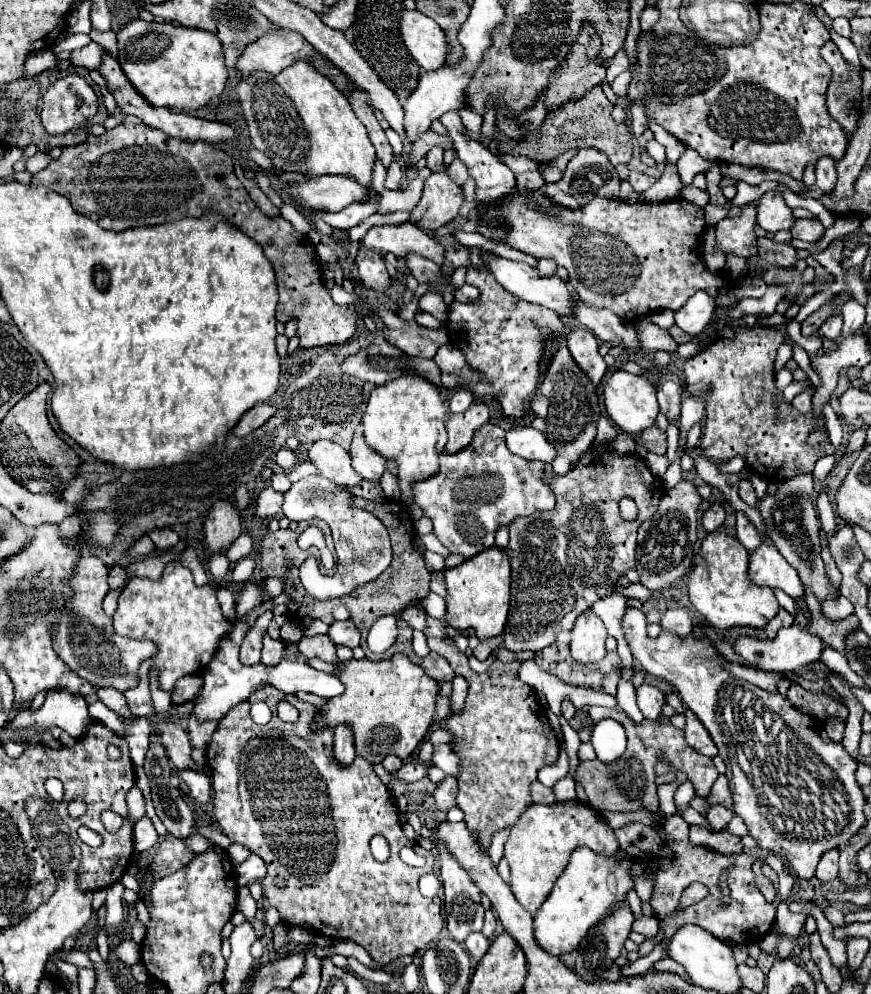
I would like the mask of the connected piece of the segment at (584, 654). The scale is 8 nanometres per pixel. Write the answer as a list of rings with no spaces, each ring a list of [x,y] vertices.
[[[585,611],[577,617],[571,629],[571,655],[579,663],[595,663],[605,657],[607,629],[603,621],[593,613]]]

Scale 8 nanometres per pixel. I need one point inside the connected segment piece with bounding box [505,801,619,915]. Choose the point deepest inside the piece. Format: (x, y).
(541, 842)

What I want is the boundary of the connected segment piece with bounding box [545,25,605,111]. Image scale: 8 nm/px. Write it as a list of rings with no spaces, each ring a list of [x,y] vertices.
[[[585,25],[581,35],[579,35],[579,39],[575,41],[569,57],[561,63],[561,67],[551,77],[549,91],[545,93],[545,107],[547,107],[547,111],[553,111],[553,109],[565,105],[565,101],[581,99],[589,89],[601,85],[601,81],[605,79],[605,67],[595,63],[595,57],[599,53],[599,49],[601,49],[601,41],[599,41],[595,29],[591,25]]]

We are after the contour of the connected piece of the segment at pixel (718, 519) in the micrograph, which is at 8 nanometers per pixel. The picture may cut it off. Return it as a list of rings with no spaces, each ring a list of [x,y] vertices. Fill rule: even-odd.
[[[713,503],[713,505],[703,513],[703,519],[701,519],[701,523],[703,523],[703,527],[705,527],[707,533],[717,531],[717,529],[723,525],[723,521],[725,521],[725,511],[723,511],[723,507],[721,507],[719,503]]]

